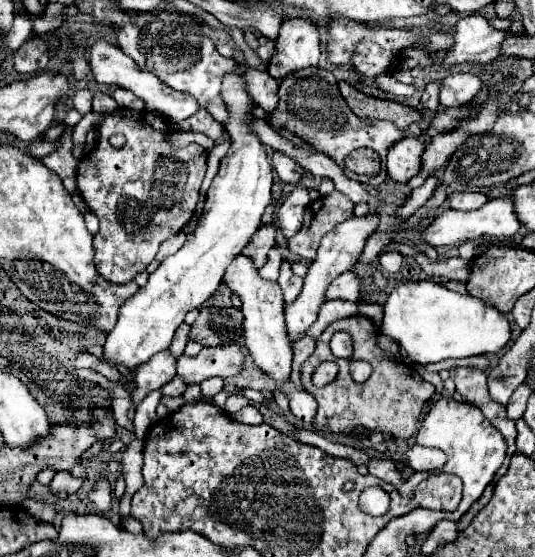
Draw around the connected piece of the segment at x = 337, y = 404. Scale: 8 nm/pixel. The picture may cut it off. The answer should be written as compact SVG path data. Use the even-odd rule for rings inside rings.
M349 316L343 320L337 320L333 324L329 324L325 328L325 332L321 334L321 338L317 340L315 352L309 356L309 360L303 364L303 374L301 374L301 382L305 386L305 390L309 394L315 396L319 410L315 416L315 428L317 430L329 430L333 434L343 434L343 432L351 432L355 426L363 426L371 432L383 432L383 434L391 434L399 440L407 440L415 434L423 406L431 400L435 386L425 382L415 368L407 366L405 362L399 362L395 358L387 358L385 352L377 346L377 336L379 330L375 330L377 326L361 316ZM335 332L347 332L353 340L353 358L357 360L367 360L373 366L373 376L365 382L365 384L357 384L351 380L349 376L349 360L343 358L335 358L335 362L339 364L339 378L335 382L331 382L325 388L317 388L311 382L311 374L315 372L315 368L325 362L331 360L331 348L329 348L329 340Z

